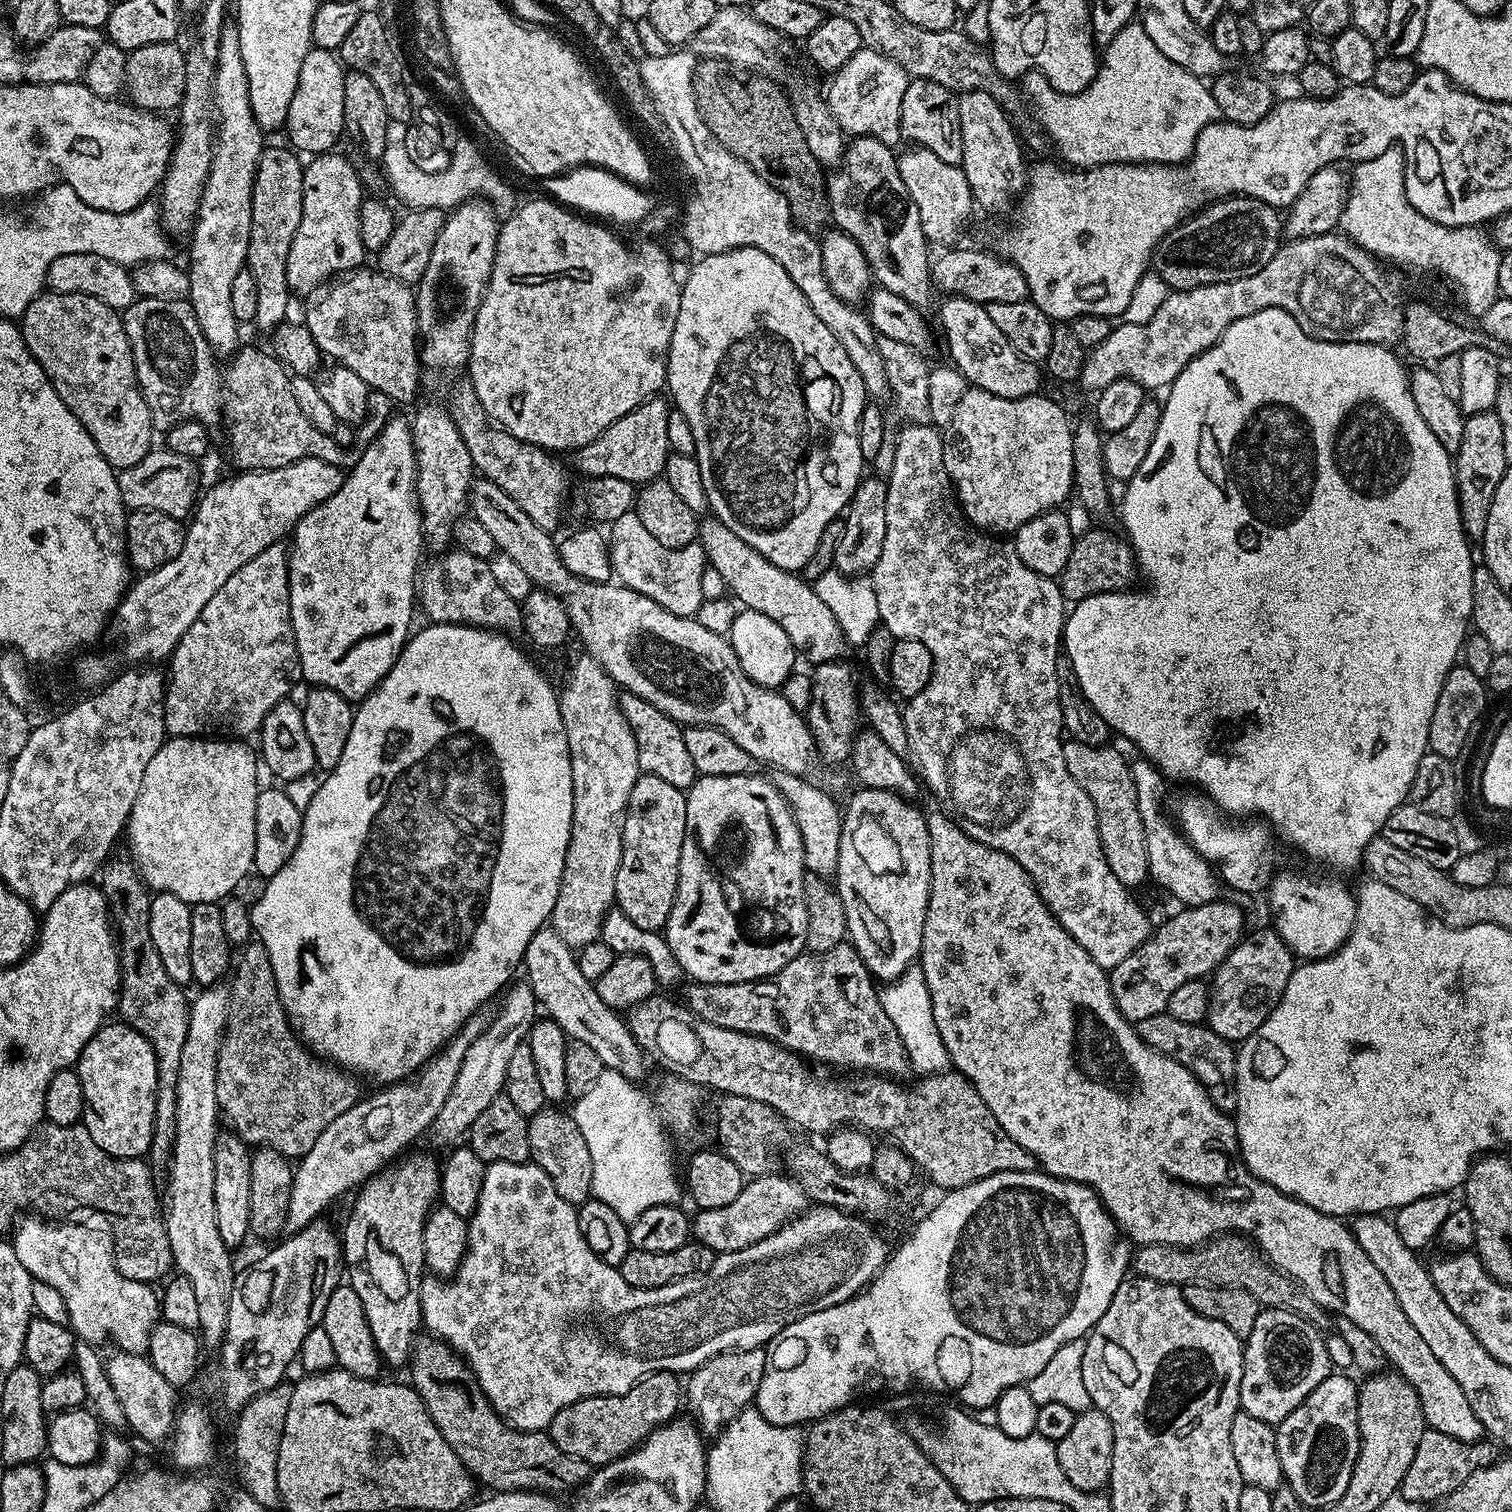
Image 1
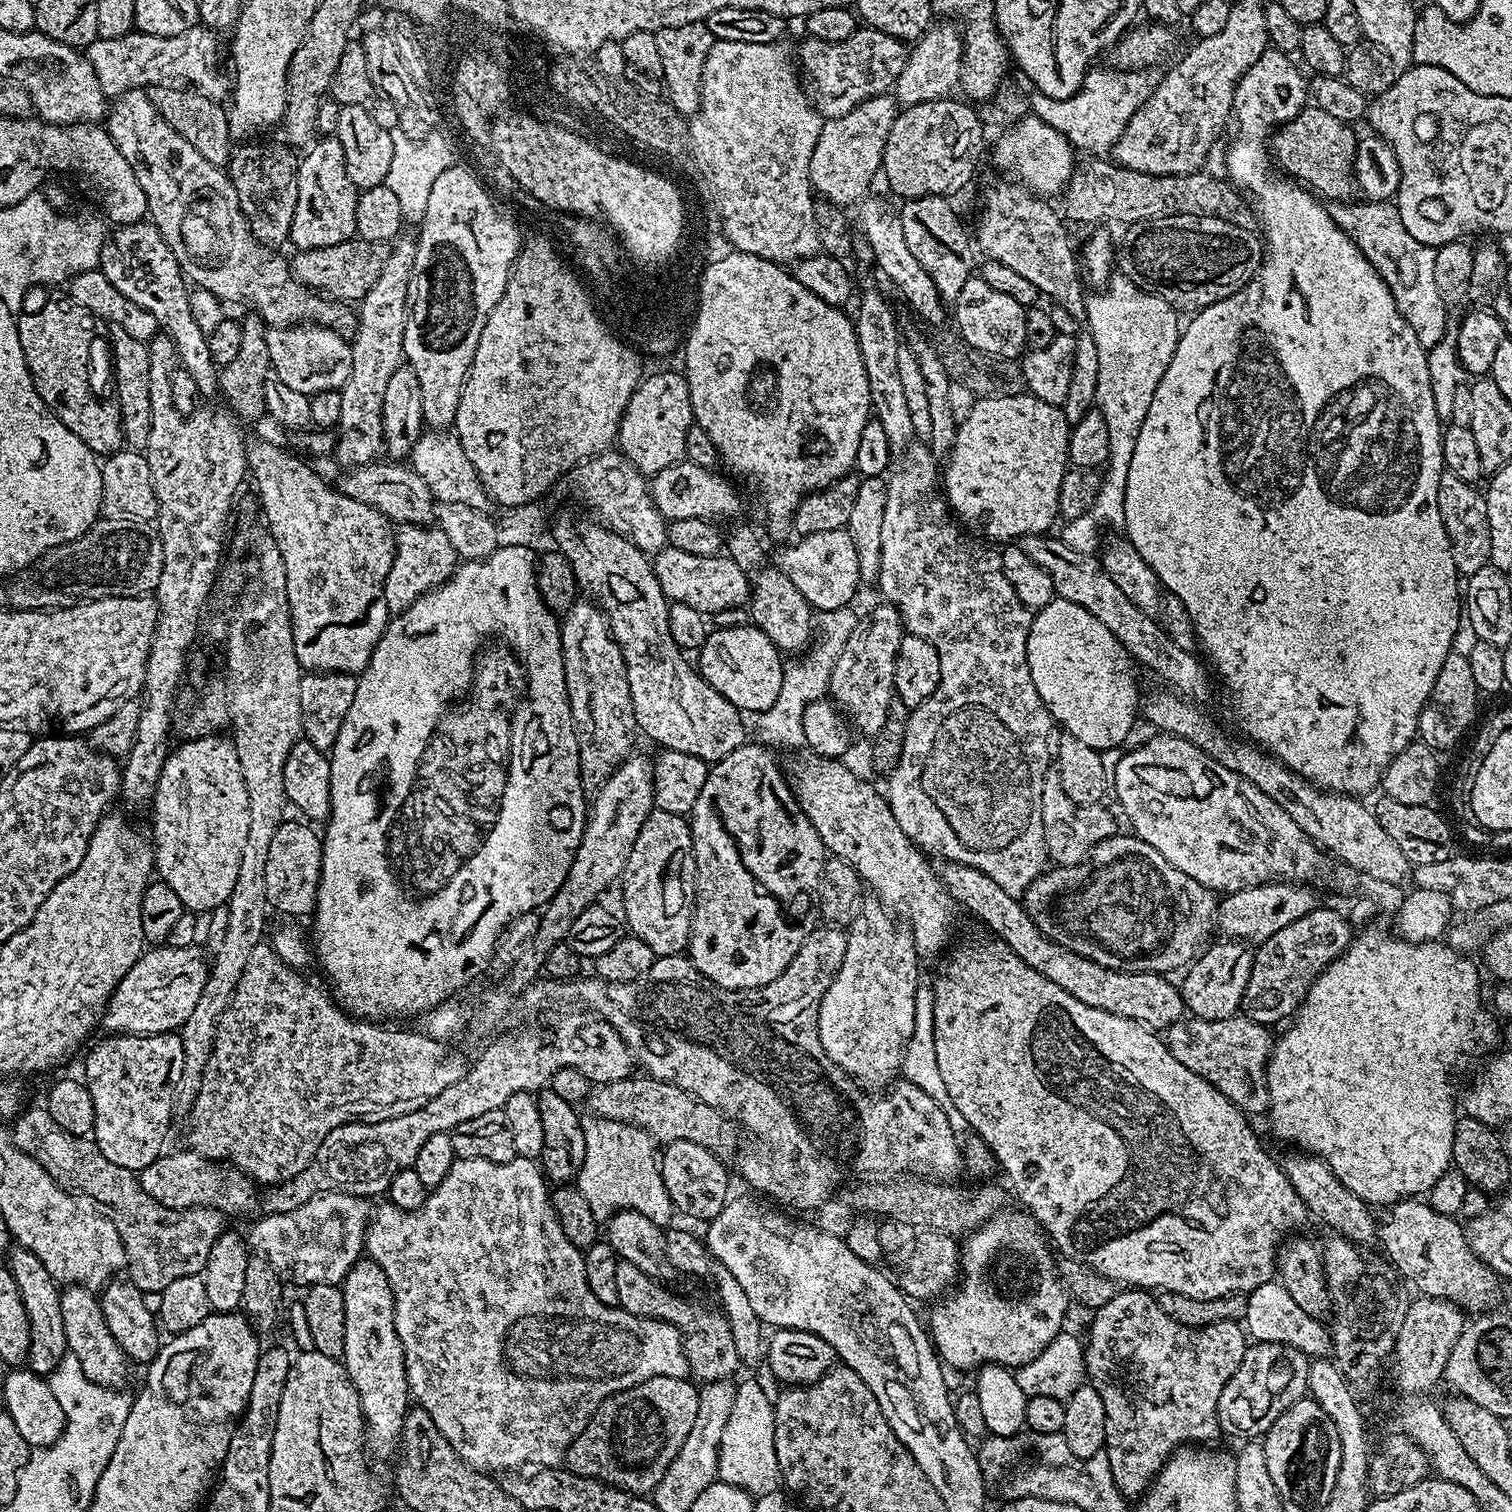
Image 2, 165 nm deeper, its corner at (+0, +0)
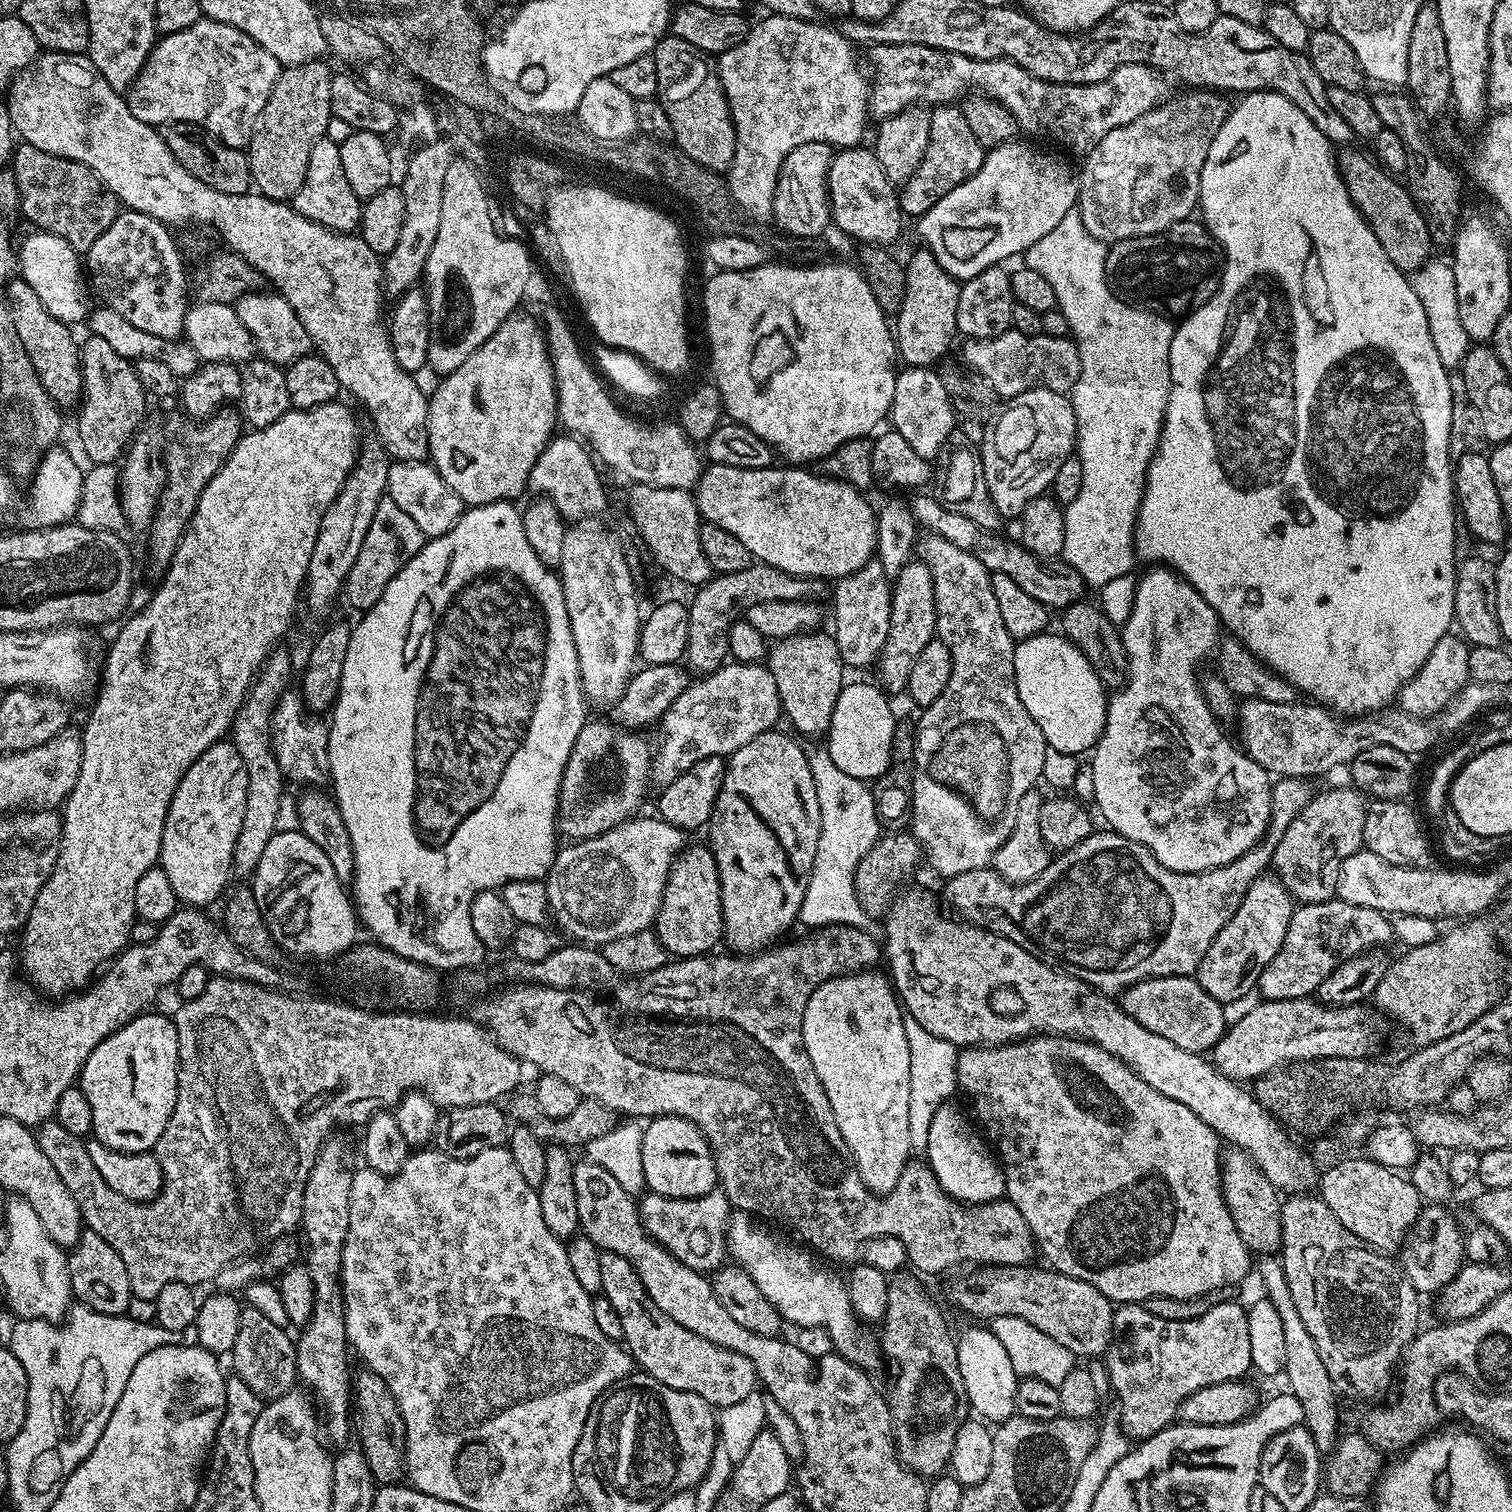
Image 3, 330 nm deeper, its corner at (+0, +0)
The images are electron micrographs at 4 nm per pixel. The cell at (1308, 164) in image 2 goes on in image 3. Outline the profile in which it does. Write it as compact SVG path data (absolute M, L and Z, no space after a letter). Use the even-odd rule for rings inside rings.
M1356 146L1345 147L1338 156L1340 176L1354 206L1362 218L1366 218L1370 230L1374 230L1378 242L1382 242L1382 250L1386 250L1390 262L1394 262L1394 266L1398 266L1402 273L1416 273L1429 262L1434 251L1428 216L1417 204L1411 191L1393 173L1381 167L1369 153L1368 156L1359 152Z

